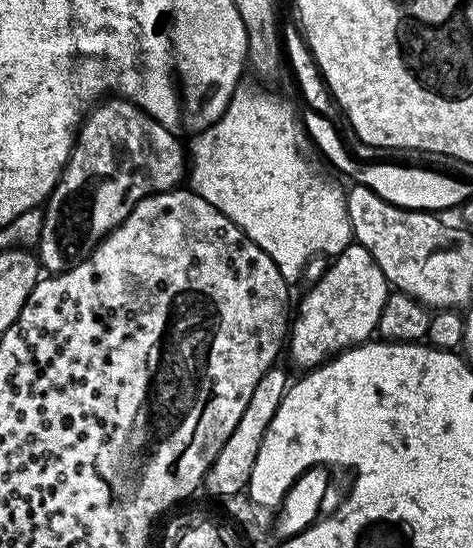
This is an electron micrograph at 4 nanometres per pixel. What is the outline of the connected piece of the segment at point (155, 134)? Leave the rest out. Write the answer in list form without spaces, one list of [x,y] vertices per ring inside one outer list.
[[[105,99],[99,102],[92,112],[84,118],[83,123],[80,124],[80,130],[76,133],[76,142],[70,151],[70,159],[62,171],[56,190],[49,195],[46,204],[43,206],[44,222],[40,225],[40,249],[38,248],[38,260],[41,270],[47,271],[49,274],[66,272],[75,262],[80,261],[85,255],[91,253],[92,246],[97,241],[101,241],[112,228],[116,225],[121,225],[124,222],[124,214],[133,205],[137,205],[142,198],[150,196],[151,193],[164,193],[168,189],[177,188],[186,177],[186,149],[185,146],[180,146],[180,141],[181,138],[177,134],[171,133],[166,127],[162,127],[162,123],[158,123],[153,117],[143,113],[134,103],[123,99]]]

